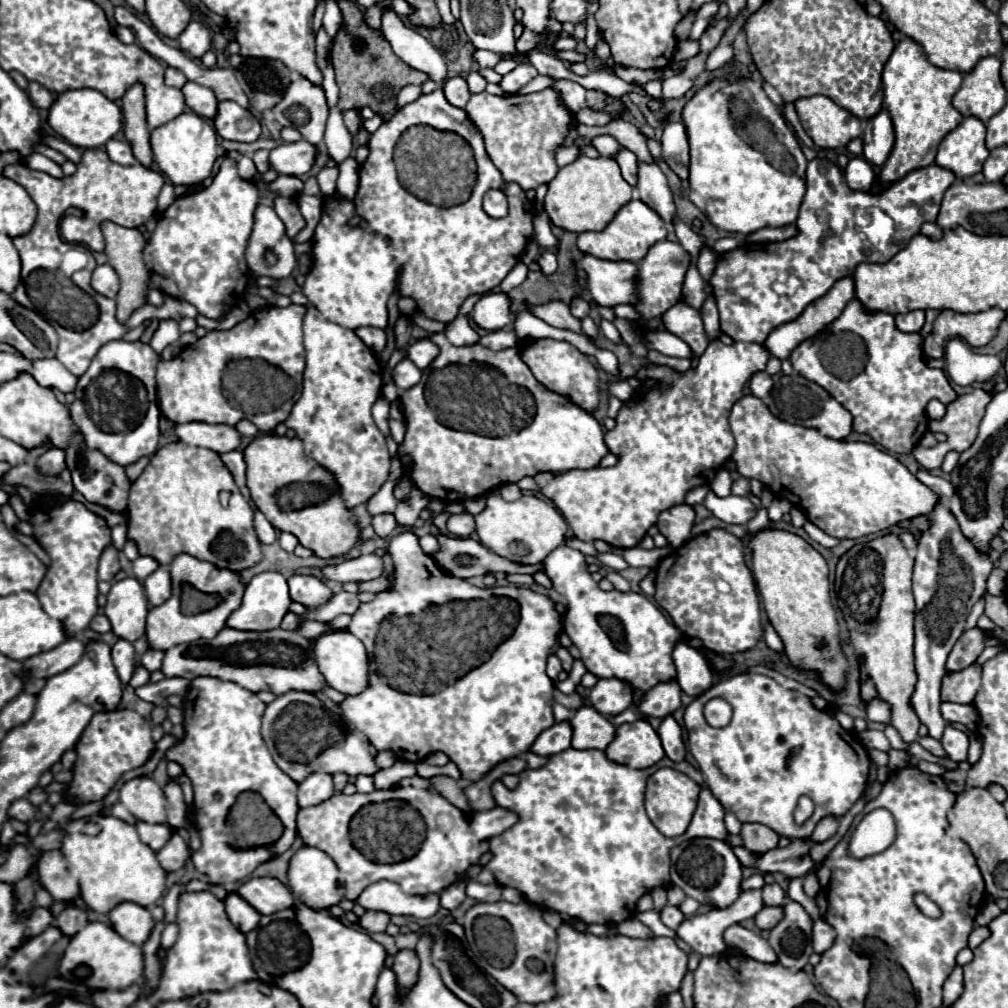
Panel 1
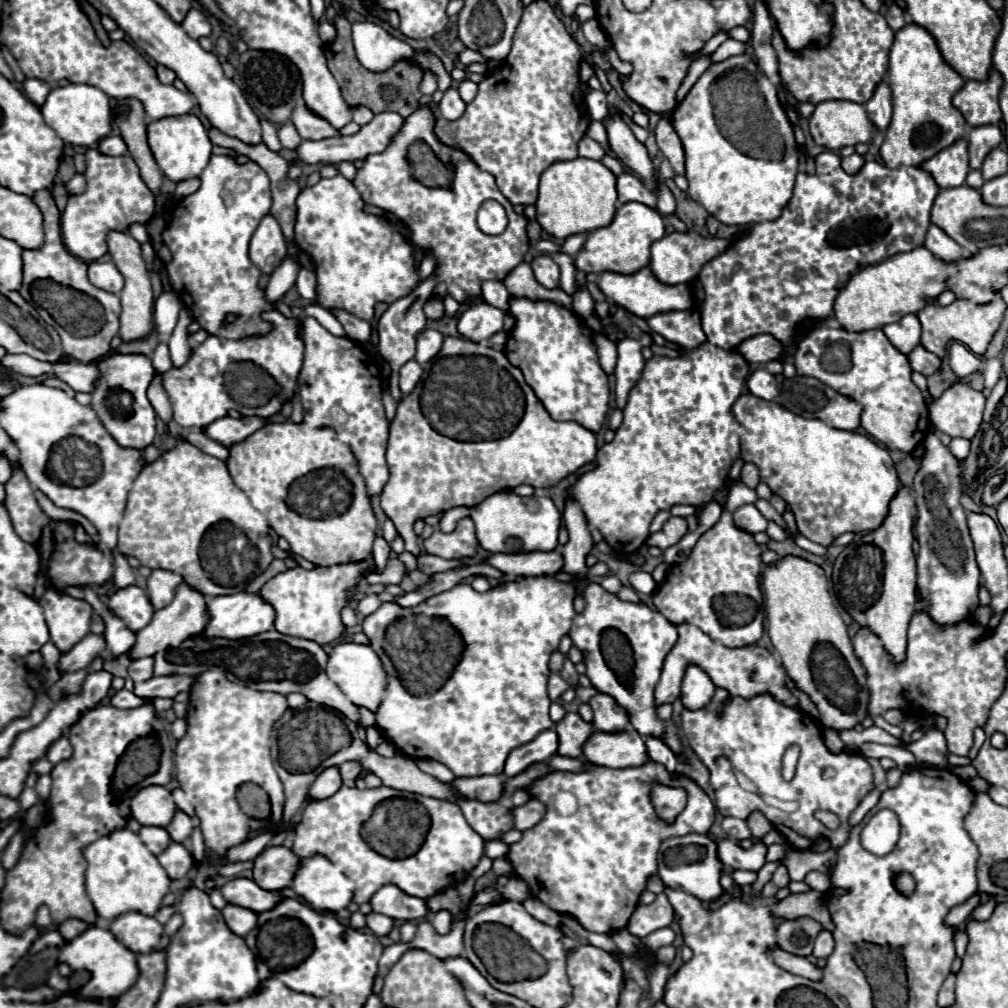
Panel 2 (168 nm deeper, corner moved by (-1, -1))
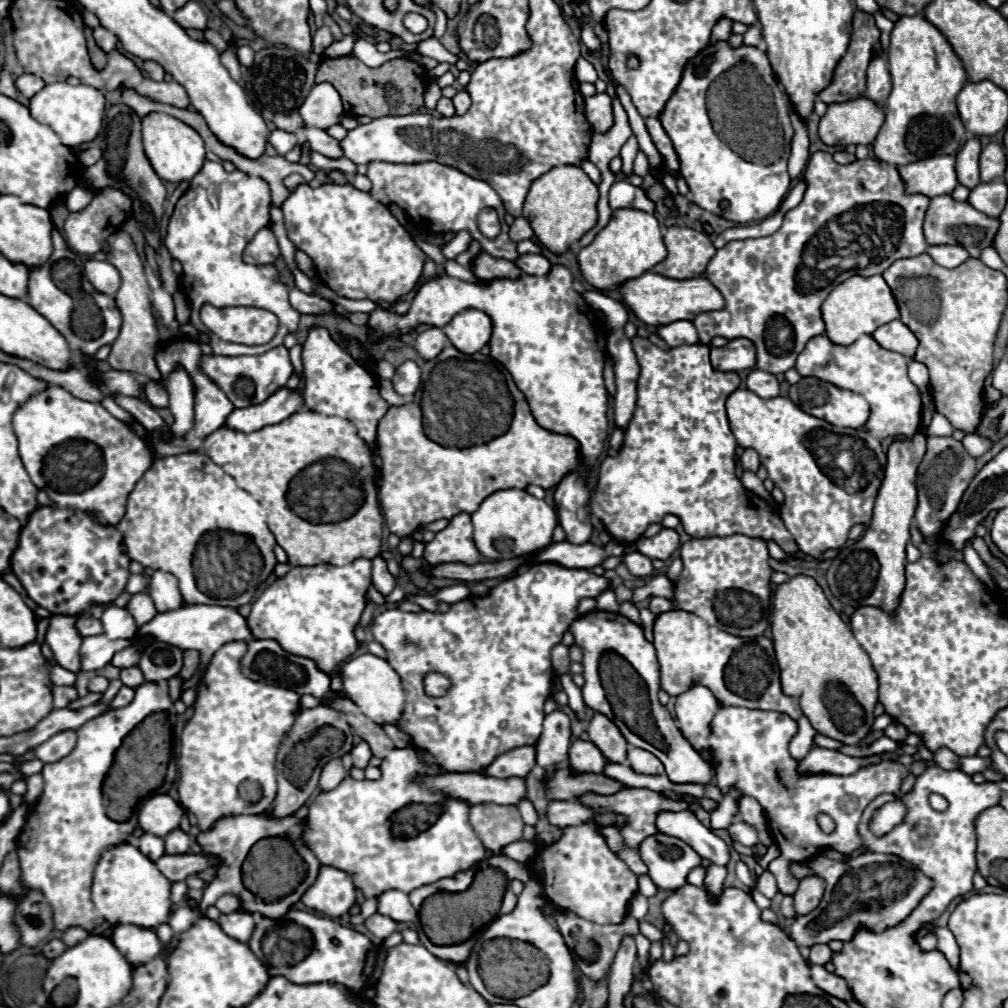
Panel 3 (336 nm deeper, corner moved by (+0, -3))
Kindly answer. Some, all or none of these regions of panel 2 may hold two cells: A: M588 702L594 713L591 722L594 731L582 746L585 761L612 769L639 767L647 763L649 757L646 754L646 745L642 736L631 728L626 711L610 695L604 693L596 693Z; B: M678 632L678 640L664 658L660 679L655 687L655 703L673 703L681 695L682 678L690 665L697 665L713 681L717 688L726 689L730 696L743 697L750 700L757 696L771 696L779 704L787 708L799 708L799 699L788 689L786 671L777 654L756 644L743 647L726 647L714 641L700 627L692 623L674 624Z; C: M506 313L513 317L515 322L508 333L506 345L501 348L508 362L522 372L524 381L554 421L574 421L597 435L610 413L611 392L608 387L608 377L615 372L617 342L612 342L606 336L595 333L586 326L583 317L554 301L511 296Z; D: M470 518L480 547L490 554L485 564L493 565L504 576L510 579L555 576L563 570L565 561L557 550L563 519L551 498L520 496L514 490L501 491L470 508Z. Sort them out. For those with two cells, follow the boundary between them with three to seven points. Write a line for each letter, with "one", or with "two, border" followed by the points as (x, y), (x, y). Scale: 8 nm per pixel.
A: two, border (631, 729), (620, 732), (594, 731)
B: one
C: two, border (596, 333), (593, 336), (593, 340), (596, 346), (598, 362), (608, 375)
D: two, border (556, 548), (528, 552), (495, 552), (490, 554)

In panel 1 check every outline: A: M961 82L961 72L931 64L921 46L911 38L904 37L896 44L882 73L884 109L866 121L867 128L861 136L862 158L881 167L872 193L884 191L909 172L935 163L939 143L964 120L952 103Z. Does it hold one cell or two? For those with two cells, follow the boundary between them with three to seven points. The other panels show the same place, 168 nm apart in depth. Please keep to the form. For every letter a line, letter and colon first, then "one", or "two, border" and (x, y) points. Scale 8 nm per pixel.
A: two, border (884, 108), (893, 126), (894, 143), (881, 167)

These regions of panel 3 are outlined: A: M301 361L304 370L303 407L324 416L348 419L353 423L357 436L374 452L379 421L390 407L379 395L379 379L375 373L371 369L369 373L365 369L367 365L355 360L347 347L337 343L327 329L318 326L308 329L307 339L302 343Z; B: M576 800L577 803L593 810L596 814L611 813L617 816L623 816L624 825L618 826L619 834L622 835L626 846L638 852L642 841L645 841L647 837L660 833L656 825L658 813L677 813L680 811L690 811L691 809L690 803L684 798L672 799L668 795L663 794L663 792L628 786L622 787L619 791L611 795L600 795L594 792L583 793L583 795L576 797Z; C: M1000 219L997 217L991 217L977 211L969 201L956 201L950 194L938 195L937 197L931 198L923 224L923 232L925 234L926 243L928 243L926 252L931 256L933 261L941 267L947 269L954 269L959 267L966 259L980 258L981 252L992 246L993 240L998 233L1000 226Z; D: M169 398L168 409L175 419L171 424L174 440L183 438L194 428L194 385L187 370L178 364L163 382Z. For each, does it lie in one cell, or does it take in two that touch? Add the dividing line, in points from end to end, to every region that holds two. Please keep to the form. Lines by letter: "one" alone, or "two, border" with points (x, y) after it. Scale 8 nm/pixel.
A: one
B: one
C: two, border (928, 245), (958, 244), (967, 251), (970, 257)
D: one

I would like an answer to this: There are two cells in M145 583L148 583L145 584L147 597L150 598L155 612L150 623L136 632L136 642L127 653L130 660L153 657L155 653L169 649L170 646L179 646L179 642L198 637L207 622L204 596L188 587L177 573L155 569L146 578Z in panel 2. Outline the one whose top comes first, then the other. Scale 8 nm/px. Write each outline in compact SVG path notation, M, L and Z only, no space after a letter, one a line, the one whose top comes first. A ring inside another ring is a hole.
M166 569L152 570L150 576L145 580L147 597L155 610L163 609L172 603L176 595L177 587L183 583L182 577L177 573L167 571Z
M183 582L177 587L172 603L163 609L155 610L150 623L136 632L136 642L128 651L127 656L130 657L130 660L153 657L155 653L169 649L170 646L179 646L179 642L198 637L206 627L206 622L207 613L204 596Z

